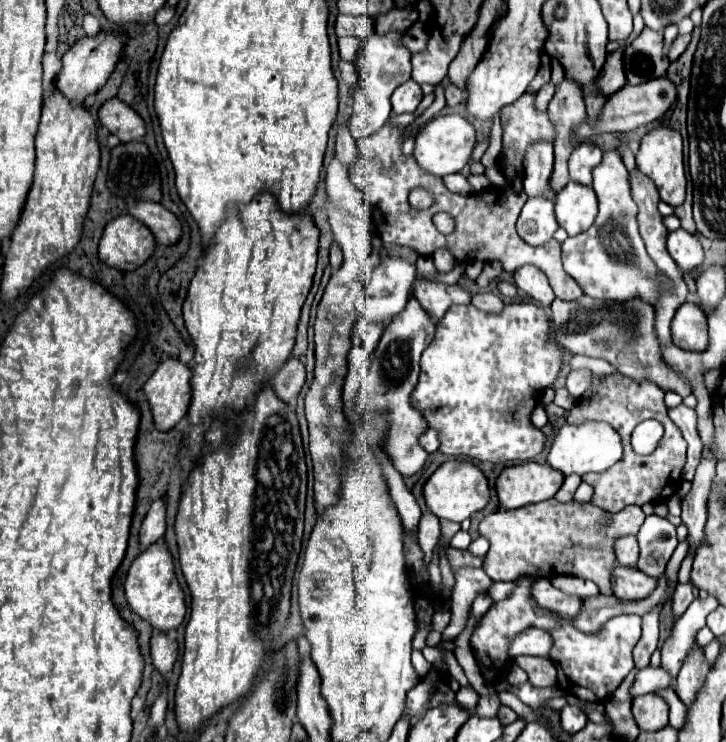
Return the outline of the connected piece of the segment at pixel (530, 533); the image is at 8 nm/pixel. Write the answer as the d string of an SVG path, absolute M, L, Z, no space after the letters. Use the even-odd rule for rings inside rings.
M550 498L536 504L526 504L514 510L498 510L488 514L478 532L490 542L484 558L484 572L494 582L512 582L518 576L574 574L592 580L602 594L612 594L610 572L616 564L612 542L624 534L636 534L644 522L644 512L638 506L626 506L614 516L608 516L592 504L560 504Z

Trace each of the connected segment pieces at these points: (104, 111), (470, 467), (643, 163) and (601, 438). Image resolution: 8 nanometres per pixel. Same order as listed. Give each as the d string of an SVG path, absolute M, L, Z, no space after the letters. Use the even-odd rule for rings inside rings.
M110 98L98 110L98 122L110 130L110 134L118 136L120 142L140 140L146 132L142 118L122 100Z
M450 460L444 462L424 484L424 498L426 506L430 512L434 512L440 518L452 520L452 522L462 522L470 518L474 512L486 508L490 502L490 486L486 474L476 468L472 462L466 460Z
M658 124L650 132L642 136L640 150L636 152L636 166L638 170L648 176L654 186L658 188L658 194L662 202L670 206L678 206L684 202L686 196L686 172L684 172L684 154L682 154L682 136L678 130L672 130L664 124Z
M588 420L582 424L564 424L554 436L552 448L548 452L548 464L560 472L584 476L588 472L604 472L622 460L622 440L620 434L608 424L598 420Z

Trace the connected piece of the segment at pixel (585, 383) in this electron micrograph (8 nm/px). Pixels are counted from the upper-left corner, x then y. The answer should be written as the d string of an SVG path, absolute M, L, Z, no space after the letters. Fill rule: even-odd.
M574 370L574 372L568 374L568 378L566 378L566 390L570 392L570 396L574 400L578 400L588 390L590 376L592 376L590 370Z

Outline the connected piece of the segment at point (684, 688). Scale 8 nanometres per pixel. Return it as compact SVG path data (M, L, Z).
M696 646L696 648L698 648L698 656L690 656L690 660L686 660L686 664L682 666L682 670L676 678L676 686L674 686L674 692L686 704L686 708L692 706L702 684L706 682L706 674L710 672L710 666L704 658L702 648L700 646Z

